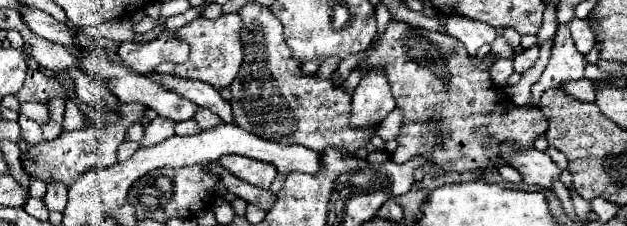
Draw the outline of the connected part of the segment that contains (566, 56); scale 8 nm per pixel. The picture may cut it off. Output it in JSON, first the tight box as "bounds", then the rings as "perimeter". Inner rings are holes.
{"bounds":[531,24,585,106],"perimeter":[[[561,24],[551,46],[549,64],[541,78],[531,86],[531,106],[537,106],[541,94],[549,88],[557,88],[561,80],[583,78],[583,66],[585,56],[579,54],[579,50],[575,50],[569,24]]]}

